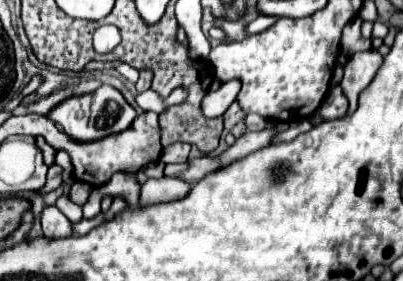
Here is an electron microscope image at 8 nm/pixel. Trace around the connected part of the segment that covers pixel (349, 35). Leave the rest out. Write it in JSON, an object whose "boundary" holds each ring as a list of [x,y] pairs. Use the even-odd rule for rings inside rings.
{"boundary":[[[357,16],[357,20],[351,20],[351,24],[343,30],[343,38],[341,38],[341,50],[343,54],[351,56],[357,52],[365,52],[371,50],[371,40],[361,36],[361,18]]]}

